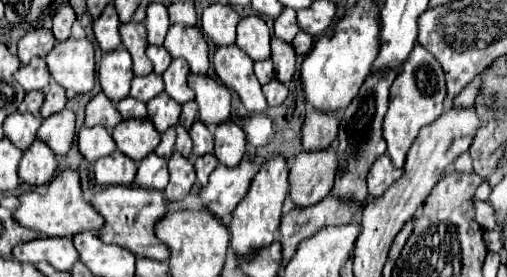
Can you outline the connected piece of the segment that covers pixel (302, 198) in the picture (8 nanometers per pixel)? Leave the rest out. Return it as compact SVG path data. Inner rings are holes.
M336 145L324 151L302 151L290 169L290 199L298 207L314 205L322 201L338 173L338 153Z

